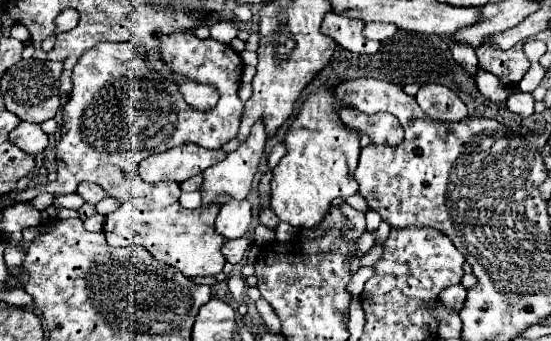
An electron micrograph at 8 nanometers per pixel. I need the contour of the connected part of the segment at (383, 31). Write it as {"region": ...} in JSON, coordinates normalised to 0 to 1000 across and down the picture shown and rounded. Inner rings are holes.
{"region":[[[666,67],[662,85],[659,85],[662,109],[681,114],[681,120],[695,120],[695,114],[710,109],[717,91],[721,91],[721,79],[717,73],[702,73],[702,67]]]}

